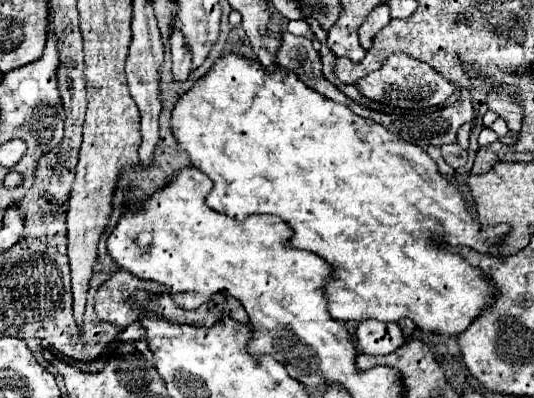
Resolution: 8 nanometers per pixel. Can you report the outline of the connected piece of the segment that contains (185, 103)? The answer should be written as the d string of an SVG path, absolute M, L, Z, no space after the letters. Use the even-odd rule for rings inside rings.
M227 52L221 58L217 58L213 68L203 78L195 80L191 90L183 92L177 98L177 104L171 110L171 132L177 140L177 144L187 152L191 164L195 168L199 168L203 174L211 176L213 188L205 198L205 204L209 208L223 212L223 214L229 214L229 216L239 216L239 218L243 218L247 214L275 214L281 220L285 220L289 224L289 228L293 230L293 238L287 242L289 248L311 250L311 252L319 254L325 262L331 264L333 270L331 270L331 276L323 288L323 294L327 298L329 314L335 320L359 322L359 320L375 318L375 320L383 320L383 322L397 322L399 318L411 318L423 330L433 330L433 332L439 332L443 336L457 336L493 300L495 286L477 268L467 264L459 254L451 254L451 252L437 248L437 244L433 240L437 236L441 236L447 244L453 244L453 246L463 244L463 246L471 246L477 252L497 254L497 250L493 248L493 242L507 232L507 226L505 224L481 226L467 212L465 200L463 200L461 192L457 190L457 186L451 186L437 172L437 164L427 156L427 152L423 152L419 146L415 146L411 142L393 140L393 134L389 130L385 130L383 126L379 126L377 122L373 122L369 118L357 116L355 112L351 112L349 106L327 100L319 92L305 86L303 80L299 80L299 76L295 72L283 72L281 66L275 64L273 72L269 74L261 62L253 62L253 60L239 56L235 52Z

